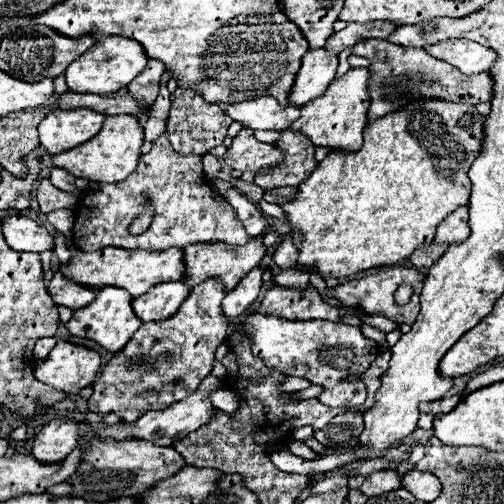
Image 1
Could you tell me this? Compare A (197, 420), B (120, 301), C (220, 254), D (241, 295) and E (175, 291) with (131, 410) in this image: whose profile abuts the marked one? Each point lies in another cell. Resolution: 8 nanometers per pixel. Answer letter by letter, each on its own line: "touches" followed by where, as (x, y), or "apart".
A: touches (170, 404)
B: touches (129, 339)
C: touches (210, 278)
D: touches (221, 309)
E: touches (172, 314)

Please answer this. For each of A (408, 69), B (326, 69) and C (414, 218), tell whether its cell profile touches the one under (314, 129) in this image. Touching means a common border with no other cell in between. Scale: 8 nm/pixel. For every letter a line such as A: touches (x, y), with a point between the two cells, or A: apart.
A: touches (368, 95)
B: touches (321, 95)
C: touches (356, 150)

